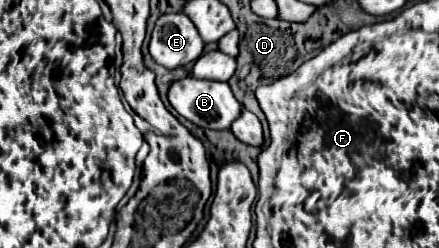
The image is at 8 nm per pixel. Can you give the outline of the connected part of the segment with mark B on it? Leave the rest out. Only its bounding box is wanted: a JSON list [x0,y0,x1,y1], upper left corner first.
[168,76,242,130]

